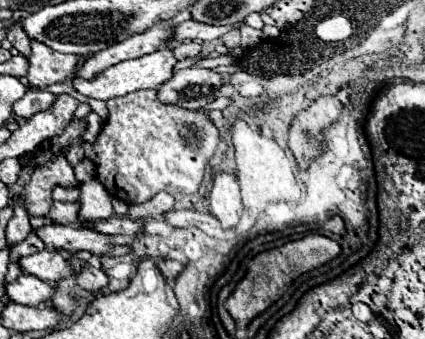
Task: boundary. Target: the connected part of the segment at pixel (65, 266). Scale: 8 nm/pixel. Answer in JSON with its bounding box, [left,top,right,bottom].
[20,249,72,283]

